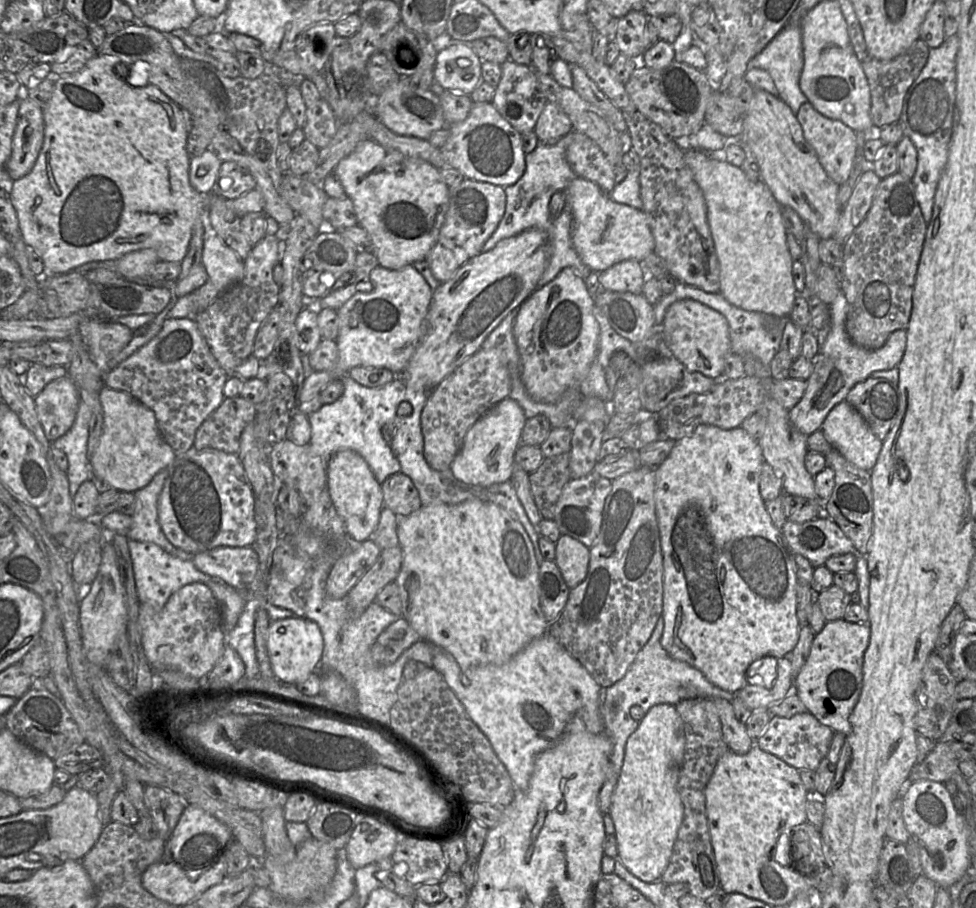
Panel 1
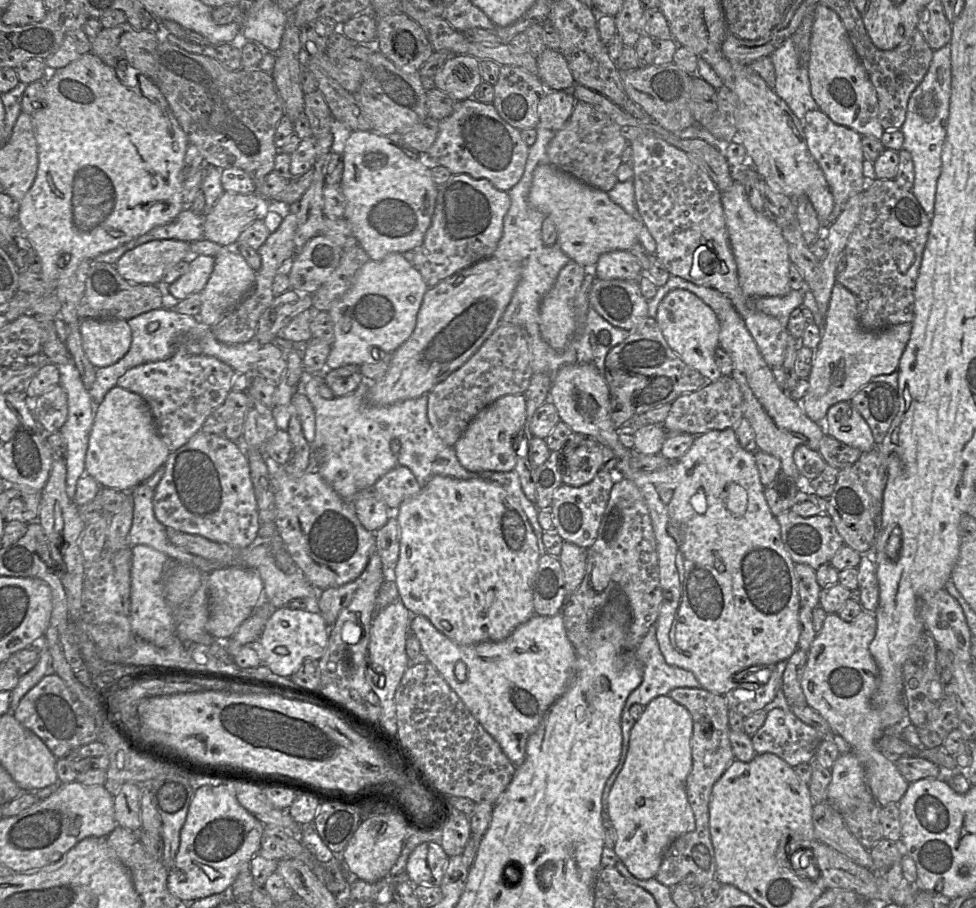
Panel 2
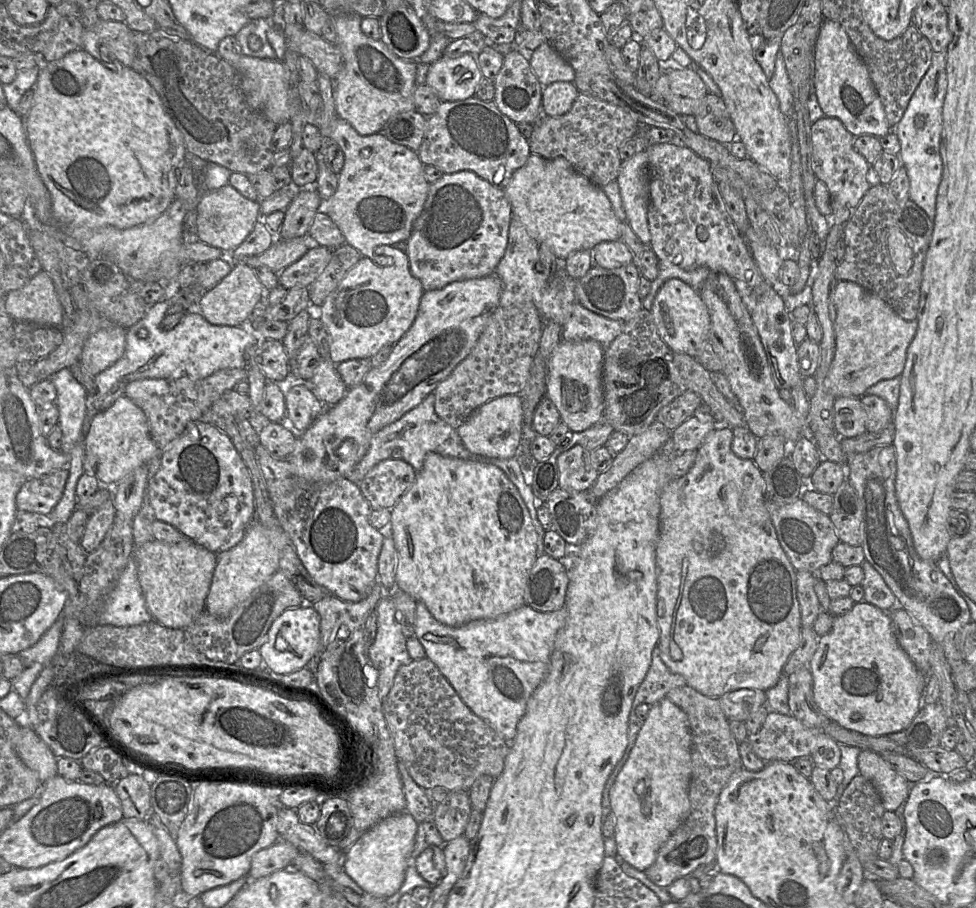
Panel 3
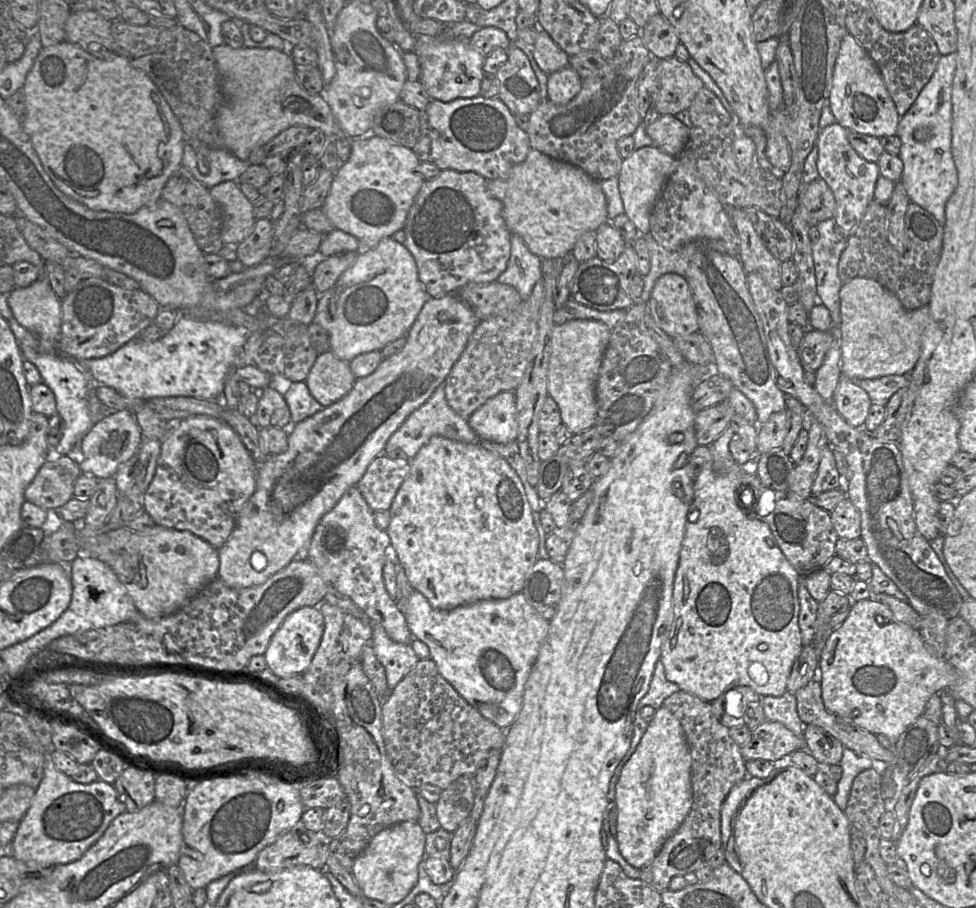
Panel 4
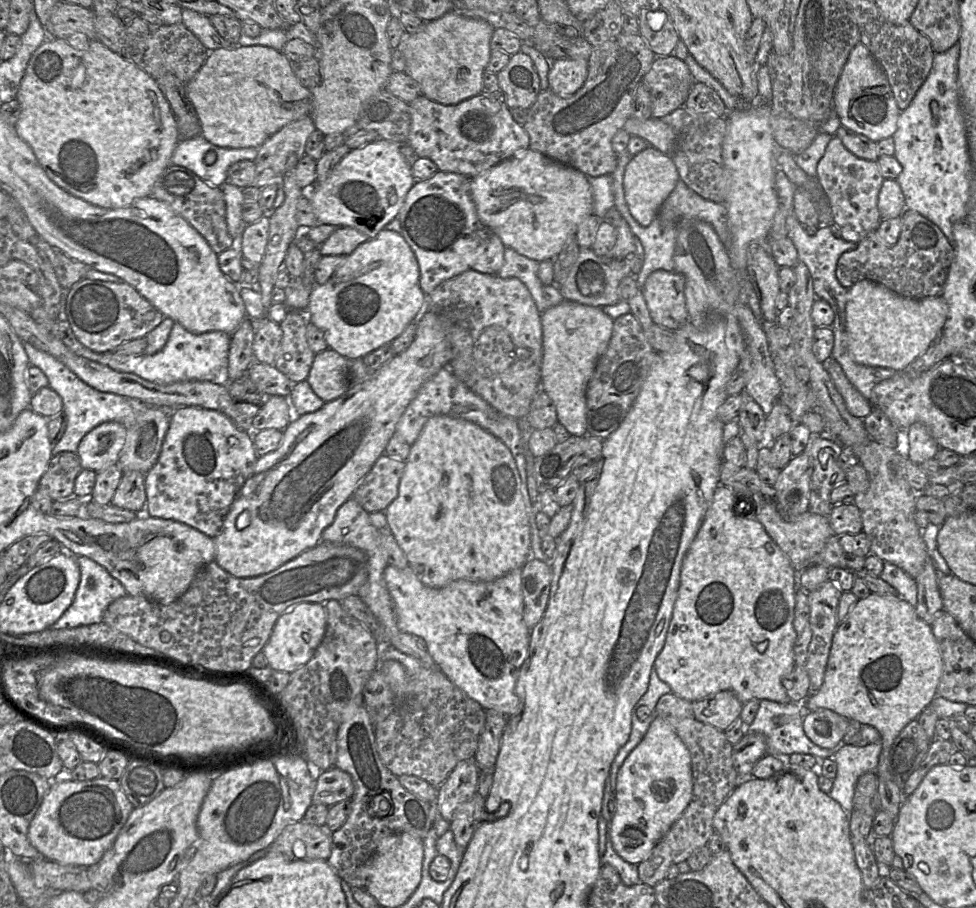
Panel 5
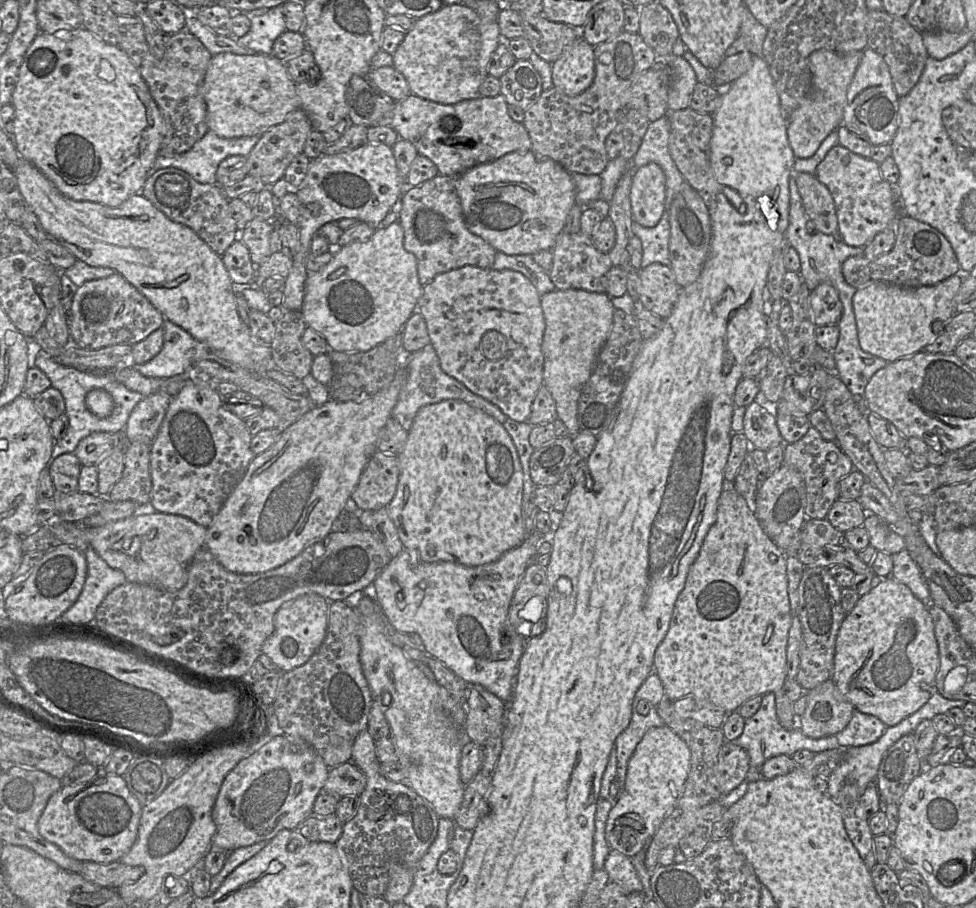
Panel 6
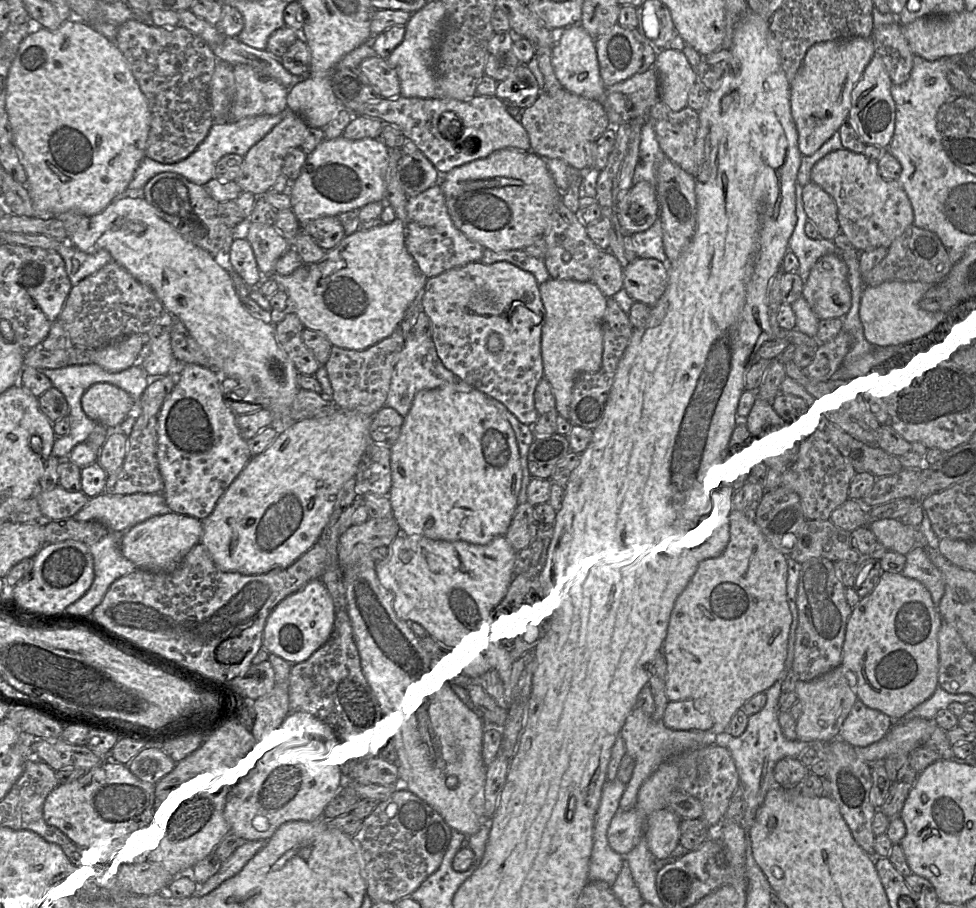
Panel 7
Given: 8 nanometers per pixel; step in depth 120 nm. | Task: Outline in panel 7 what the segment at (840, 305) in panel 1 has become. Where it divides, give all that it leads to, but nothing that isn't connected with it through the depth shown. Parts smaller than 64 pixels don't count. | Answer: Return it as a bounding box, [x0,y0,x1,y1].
[859,281,942,348]

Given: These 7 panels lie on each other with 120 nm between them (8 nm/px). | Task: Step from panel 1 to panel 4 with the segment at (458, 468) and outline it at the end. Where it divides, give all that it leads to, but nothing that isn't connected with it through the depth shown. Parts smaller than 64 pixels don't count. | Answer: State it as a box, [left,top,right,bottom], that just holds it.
[467,393,518,444]

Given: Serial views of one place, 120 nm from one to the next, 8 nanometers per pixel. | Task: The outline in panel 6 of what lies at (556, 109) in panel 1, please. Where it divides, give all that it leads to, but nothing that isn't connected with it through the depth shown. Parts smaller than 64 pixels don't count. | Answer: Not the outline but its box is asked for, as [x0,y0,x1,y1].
[551,37,595,95]

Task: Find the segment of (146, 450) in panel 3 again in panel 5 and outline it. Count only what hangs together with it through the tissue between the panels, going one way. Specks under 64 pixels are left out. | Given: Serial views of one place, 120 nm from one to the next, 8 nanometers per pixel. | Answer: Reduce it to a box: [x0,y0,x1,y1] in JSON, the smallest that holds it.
[77,422,126,472]

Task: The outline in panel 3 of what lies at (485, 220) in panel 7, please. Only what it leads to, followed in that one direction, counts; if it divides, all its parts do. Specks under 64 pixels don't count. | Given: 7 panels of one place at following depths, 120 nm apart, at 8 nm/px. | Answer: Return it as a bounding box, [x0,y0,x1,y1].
[504,153,621,266]

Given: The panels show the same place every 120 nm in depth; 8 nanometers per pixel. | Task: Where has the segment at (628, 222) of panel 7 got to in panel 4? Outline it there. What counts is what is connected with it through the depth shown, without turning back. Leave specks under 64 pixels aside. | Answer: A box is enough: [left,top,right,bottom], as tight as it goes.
[618,145,678,236]

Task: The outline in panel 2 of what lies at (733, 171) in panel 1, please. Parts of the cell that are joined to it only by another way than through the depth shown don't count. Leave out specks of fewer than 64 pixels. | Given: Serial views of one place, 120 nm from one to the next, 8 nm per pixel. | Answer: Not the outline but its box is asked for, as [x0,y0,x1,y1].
[721,181,792,298]

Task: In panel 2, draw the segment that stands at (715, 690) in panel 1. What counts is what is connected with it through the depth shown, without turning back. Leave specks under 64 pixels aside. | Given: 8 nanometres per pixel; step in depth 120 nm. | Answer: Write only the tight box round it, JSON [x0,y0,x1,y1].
[603,624,700,793]

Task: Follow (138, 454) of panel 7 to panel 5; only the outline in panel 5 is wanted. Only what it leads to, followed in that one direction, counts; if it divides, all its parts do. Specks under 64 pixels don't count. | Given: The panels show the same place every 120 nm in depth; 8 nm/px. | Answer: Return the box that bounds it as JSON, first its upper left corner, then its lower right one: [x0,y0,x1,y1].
[110,471,146,512]

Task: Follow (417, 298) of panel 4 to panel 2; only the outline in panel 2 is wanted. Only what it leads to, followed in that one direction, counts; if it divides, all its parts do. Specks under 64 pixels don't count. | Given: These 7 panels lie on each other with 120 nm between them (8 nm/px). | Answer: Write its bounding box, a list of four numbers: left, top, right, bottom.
[326,252,428,370]

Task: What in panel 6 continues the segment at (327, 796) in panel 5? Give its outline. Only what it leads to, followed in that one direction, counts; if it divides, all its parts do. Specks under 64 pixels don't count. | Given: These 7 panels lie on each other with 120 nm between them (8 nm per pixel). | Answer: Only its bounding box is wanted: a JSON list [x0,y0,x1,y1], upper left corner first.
[322,762,366,798]

